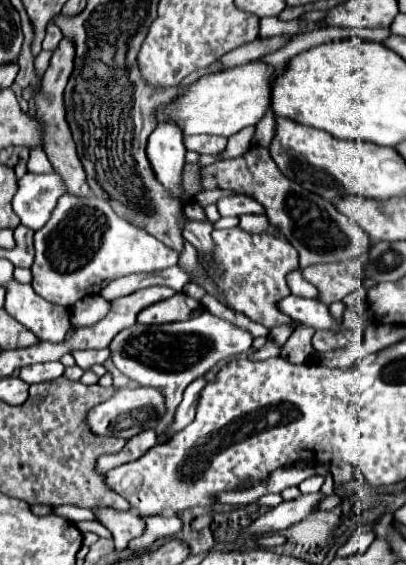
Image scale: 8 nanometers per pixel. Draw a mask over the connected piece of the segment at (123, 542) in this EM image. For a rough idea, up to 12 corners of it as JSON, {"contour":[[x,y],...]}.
{"contour":[[95,507],[115,549],[143,535],[145,523],[135,511]]}

